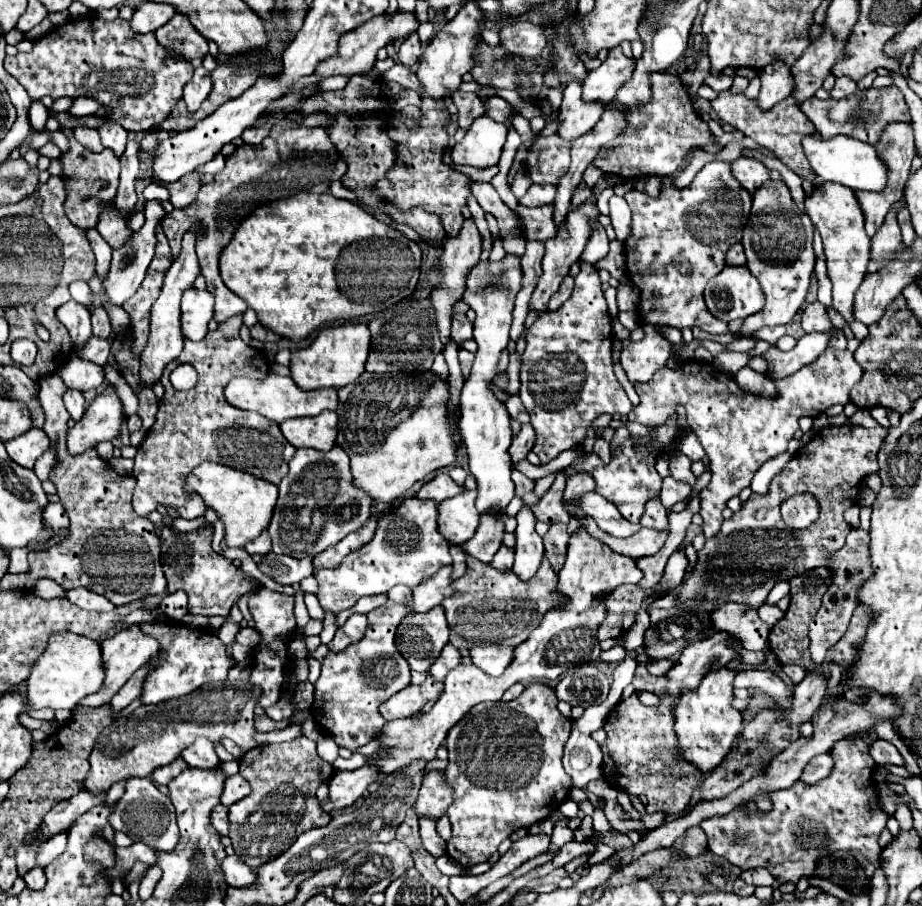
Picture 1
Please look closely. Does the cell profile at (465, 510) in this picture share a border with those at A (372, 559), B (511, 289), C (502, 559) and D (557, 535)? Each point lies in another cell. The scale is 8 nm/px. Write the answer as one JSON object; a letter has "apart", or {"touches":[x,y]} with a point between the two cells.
{"A":{"touches":[438,529]},"B":{"touches":[475,502]},"C":"apart","D":"apart"}

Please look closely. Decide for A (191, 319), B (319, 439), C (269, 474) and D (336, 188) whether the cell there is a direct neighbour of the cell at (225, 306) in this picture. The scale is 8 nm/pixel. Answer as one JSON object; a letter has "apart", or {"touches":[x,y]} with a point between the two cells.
{"A":{"touches":[214,300]},"B":"apart","C":{"touches":[230,317]},"D":{"touches":[330,182]}}

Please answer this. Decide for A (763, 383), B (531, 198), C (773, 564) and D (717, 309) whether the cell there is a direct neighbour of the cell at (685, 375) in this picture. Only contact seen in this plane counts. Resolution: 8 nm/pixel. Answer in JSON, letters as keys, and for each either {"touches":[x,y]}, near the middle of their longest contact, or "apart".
{"A":{"touches":[754,393]},"B":"apart","C":{"touches":[717,532]},"D":"apart"}

